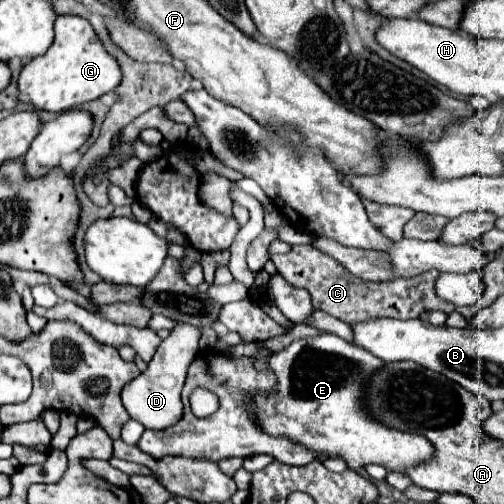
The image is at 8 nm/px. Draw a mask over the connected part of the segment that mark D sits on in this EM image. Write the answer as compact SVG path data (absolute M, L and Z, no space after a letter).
M176 324L166 340L158 346L152 362L148 364L148 370L142 372L136 380L124 386L122 390L122 404L130 418L140 422L148 430L162 430L170 428L180 420L184 414L184 406L180 400L180 392L186 380L188 364L194 360L198 354L198 340L200 340L200 330L192 328L192 324Z

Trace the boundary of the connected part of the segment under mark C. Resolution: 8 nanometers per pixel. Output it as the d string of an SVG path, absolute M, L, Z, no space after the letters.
M312 244L292 246L286 254L272 256L276 270L294 286L306 288L311 295L312 306L316 310L322 310L342 322L356 324L370 318L398 318L398 320L410 320L418 318L422 312L426 312L426 296L428 296L428 310L442 310L450 314L456 306L438 298L434 292L434 282L440 272L430 270L414 278L398 278L392 282L366 282L362 278L352 276L346 268L340 268L332 256L328 256Z

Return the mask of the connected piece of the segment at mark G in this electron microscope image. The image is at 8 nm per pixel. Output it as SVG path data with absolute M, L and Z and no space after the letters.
M58 16L54 42L44 56L30 60L18 76L18 92L24 92L34 108L62 114L112 92L122 80L116 58L112 58L96 38L88 20L78 16Z

